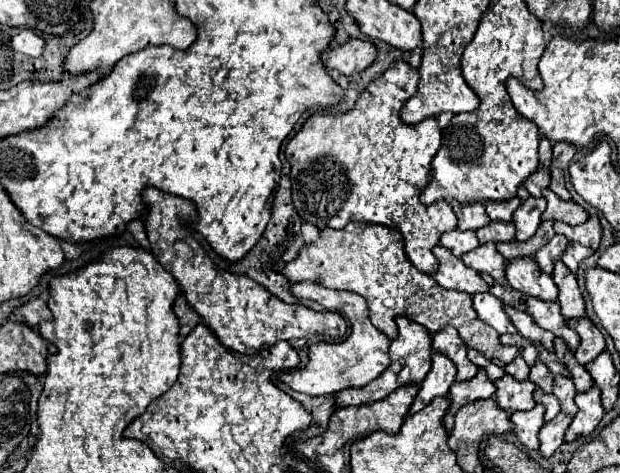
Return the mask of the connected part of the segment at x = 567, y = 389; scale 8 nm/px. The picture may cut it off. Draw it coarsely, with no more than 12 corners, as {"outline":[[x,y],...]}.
{"outline":[[555,377],[553,395],[563,413],[577,413],[575,385],[569,377]]}

